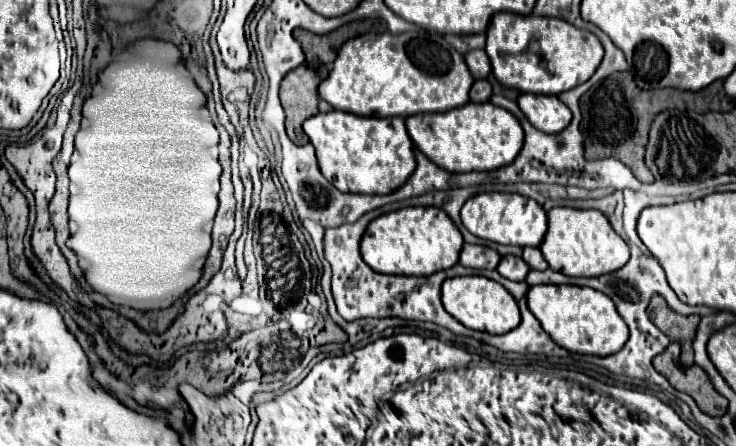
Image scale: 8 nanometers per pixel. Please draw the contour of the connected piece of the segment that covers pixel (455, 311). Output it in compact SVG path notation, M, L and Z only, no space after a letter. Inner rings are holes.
M471 275L471 277L453 277L445 279L441 287L441 301L449 315L453 315L459 323L463 323L469 329L485 331L491 335L503 335L513 331L521 323L521 313L517 307L517 301L513 295L499 285L497 281L491 281L487 277Z

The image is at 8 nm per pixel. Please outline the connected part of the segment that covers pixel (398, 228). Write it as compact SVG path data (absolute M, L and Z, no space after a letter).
M405 207L371 221L361 239L363 261L377 273L427 277L437 271L449 269L459 261L463 235L455 223L435 207Z

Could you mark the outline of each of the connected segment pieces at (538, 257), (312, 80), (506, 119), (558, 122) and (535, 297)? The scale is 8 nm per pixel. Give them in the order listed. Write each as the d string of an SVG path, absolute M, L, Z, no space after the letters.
M525 247L525 249L523 249L523 259L525 259L525 263L527 263L531 269L545 271L545 269L549 267L549 263L545 261L543 253L541 253L537 247Z
M305 63L287 73L281 81L281 103L287 113L287 135L297 145L309 143L309 137L303 131L303 121L319 113L319 83L319 75Z
M467 103L459 109L451 109L451 113L409 117L405 123L415 147L431 161L435 161L435 165L451 173L493 171L505 167L515 161L523 147L523 127L515 119L515 115L501 107L495 107L493 103Z
M523 93L519 97L519 107L525 117L543 133L561 133L573 119L569 107L551 95L531 95Z
M533 285L527 293L527 303L531 313L539 319L541 327L551 335L551 339L575 353L589 355L613 355L623 349L629 339L629 329L619 317L615 303L591 287L577 285Z

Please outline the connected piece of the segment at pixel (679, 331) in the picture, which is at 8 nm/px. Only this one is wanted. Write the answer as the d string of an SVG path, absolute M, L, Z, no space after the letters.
M655 295L651 299L649 317L671 341L677 341L683 347L681 349L681 363L685 367L691 367L693 365L693 349L691 347L693 347L693 339L695 339L697 325L701 321L701 317L699 315L685 317L685 315L671 311L661 295Z

